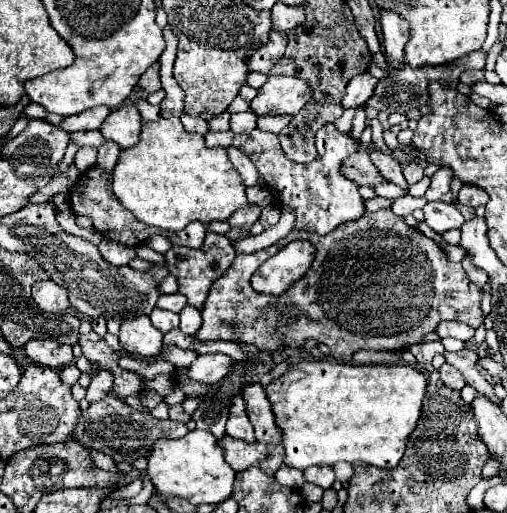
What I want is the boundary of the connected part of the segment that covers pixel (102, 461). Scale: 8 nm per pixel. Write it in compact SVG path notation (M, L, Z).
M90 450L90 456L94 458L94 464L96 464L98 468L108 470L108 472L112 472L112 474L122 474L122 470L116 466L116 462L114 462L110 456L98 454L98 452L94 452L94 450Z

